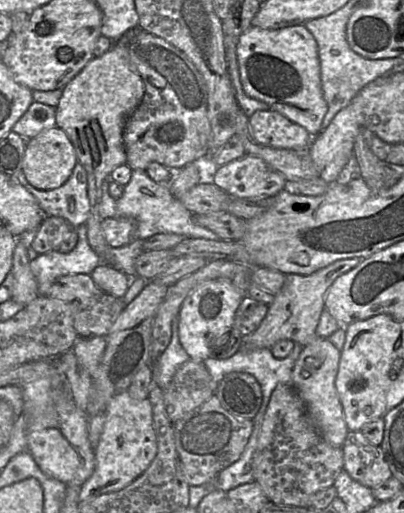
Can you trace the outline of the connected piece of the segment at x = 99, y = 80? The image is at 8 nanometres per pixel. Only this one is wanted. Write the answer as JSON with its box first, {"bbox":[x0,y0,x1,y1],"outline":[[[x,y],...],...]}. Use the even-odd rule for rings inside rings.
{"bbox":[56,28,144,263],"outline":[[[133,28],[129,30],[127,33],[125,33],[123,36],[121,36],[117,41],[114,42],[113,47],[105,53],[102,57],[94,57],[83,69],[82,71],[77,74],[64,88],[62,92],[62,96],[60,98],[60,101],[58,103],[58,106],[56,107],[56,126],[59,128],[63,129],[65,133],[68,135],[70,141],[72,142],[78,162],[83,165],[83,167],[86,170],[87,173],[87,180],[88,180],[88,197],[90,201],[90,210],[88,214],[88,219],[86,222],[87,225],[87,238],[89,241],[89,244],[91,248],[97,253],[97,255],[100,257],[100,263],[106,263],[105,259],[105,254],[106,251],[109,249],[109,245],[107,244],[105,237],[103,235],[103,231],[101,228],[101,221],[102,218],[99,216],[99,205],[101,202],[101,195],[102,195],[102,190],[101,186],[102,183],[106,180],[109,179],[109,176],[111,172],[118,167],[119,165],[126,164],[126,151],[123,143],[123,130],[125,123],[129,116],[134,112],[134,110],[139,106],[141,103],[143,96],[144,96],[144,83],[141,78],[141,76],[137,73],[135,70],[134,65],[132,64],[131,58],[130,58],[130,48],[131,48],[131,43],[132,39],[135,37],[135,32],[138,31],[139,28]]]}

